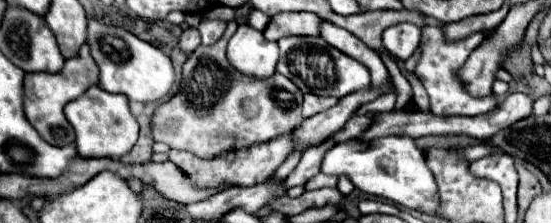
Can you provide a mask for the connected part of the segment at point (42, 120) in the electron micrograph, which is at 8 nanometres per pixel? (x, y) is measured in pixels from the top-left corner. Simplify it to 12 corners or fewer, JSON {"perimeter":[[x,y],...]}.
{"perimeter":[[89,45],[59,73],[25,75],[25,115],[51,145],[75,143],[63,107],[97,85]]}

